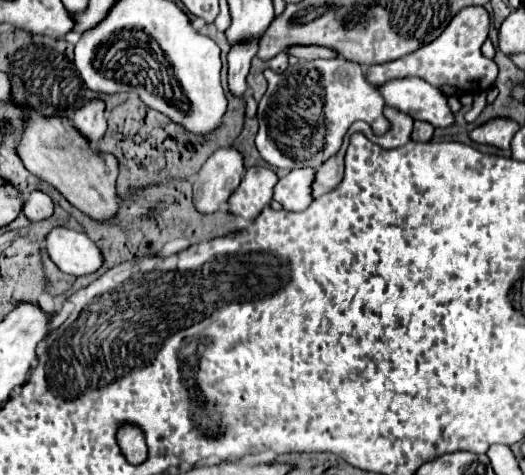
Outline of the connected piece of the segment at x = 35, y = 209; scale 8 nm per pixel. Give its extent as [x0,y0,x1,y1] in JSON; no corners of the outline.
[23,190,53,220]

